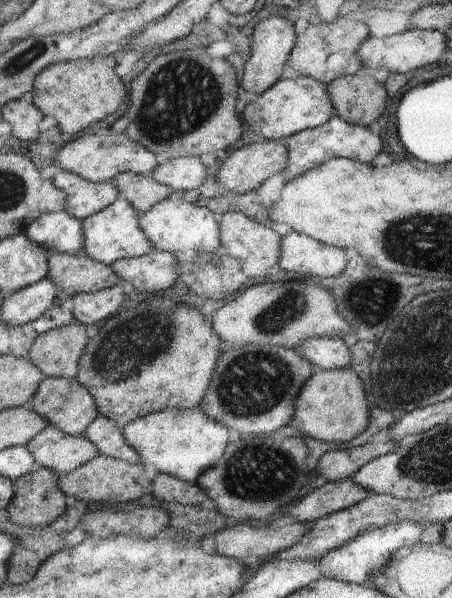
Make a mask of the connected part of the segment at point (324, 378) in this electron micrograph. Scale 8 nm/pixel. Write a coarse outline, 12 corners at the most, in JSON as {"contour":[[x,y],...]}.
{"contour":[[346,367],[314,373],[292,424],[348,442],[366,428],[362,384]]}

